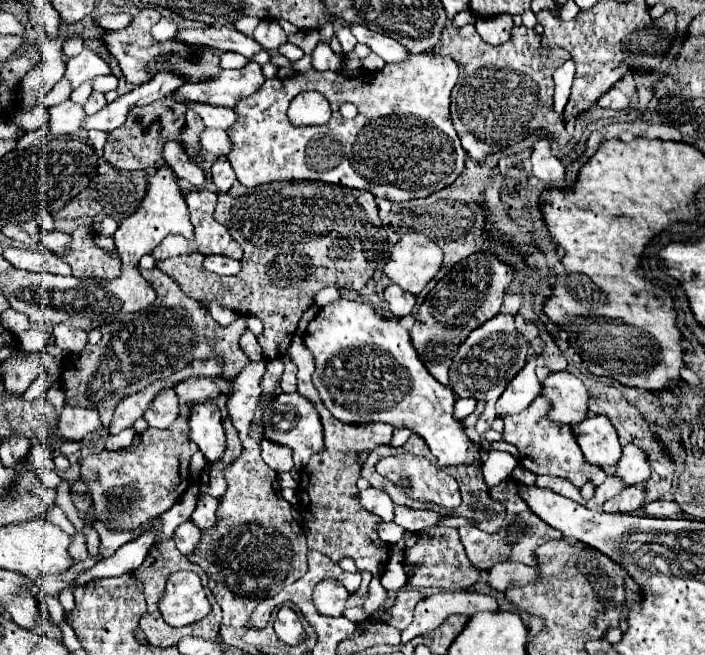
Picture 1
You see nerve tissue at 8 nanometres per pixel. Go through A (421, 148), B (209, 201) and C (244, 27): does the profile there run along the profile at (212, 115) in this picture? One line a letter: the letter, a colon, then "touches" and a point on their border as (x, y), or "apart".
A: touches (234, 120)
B: apart
C: apart

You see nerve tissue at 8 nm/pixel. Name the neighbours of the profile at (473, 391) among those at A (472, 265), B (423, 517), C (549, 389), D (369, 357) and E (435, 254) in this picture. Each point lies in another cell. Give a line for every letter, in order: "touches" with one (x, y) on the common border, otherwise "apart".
A: touches (461, 340)
B: apart
C: apart
D: touches (451, 390)
E: apart

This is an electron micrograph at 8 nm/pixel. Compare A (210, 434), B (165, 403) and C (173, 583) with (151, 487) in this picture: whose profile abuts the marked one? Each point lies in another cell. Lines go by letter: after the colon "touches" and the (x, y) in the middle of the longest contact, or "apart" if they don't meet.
A: touches (187, 422)
B: touches (175, 417)
C: apart

